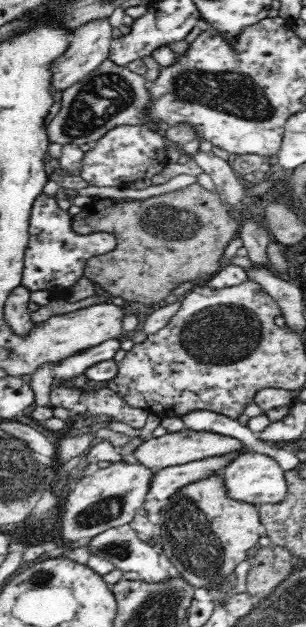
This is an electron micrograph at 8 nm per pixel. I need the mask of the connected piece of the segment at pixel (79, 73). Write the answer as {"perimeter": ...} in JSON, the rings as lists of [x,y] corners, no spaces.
{"perimeter":[[[106,17],[90,21],[90,23],[80,25],[78,29],[75,29],[69,37],[70,45],[68,45],[68,51],[51,63],[51,77],[53,77],[51,79],[51,91],[64,91],[64,89],[76,85],[86,75],[100,67],[109,57],[113,41],[112,31],[113,28]]]}

